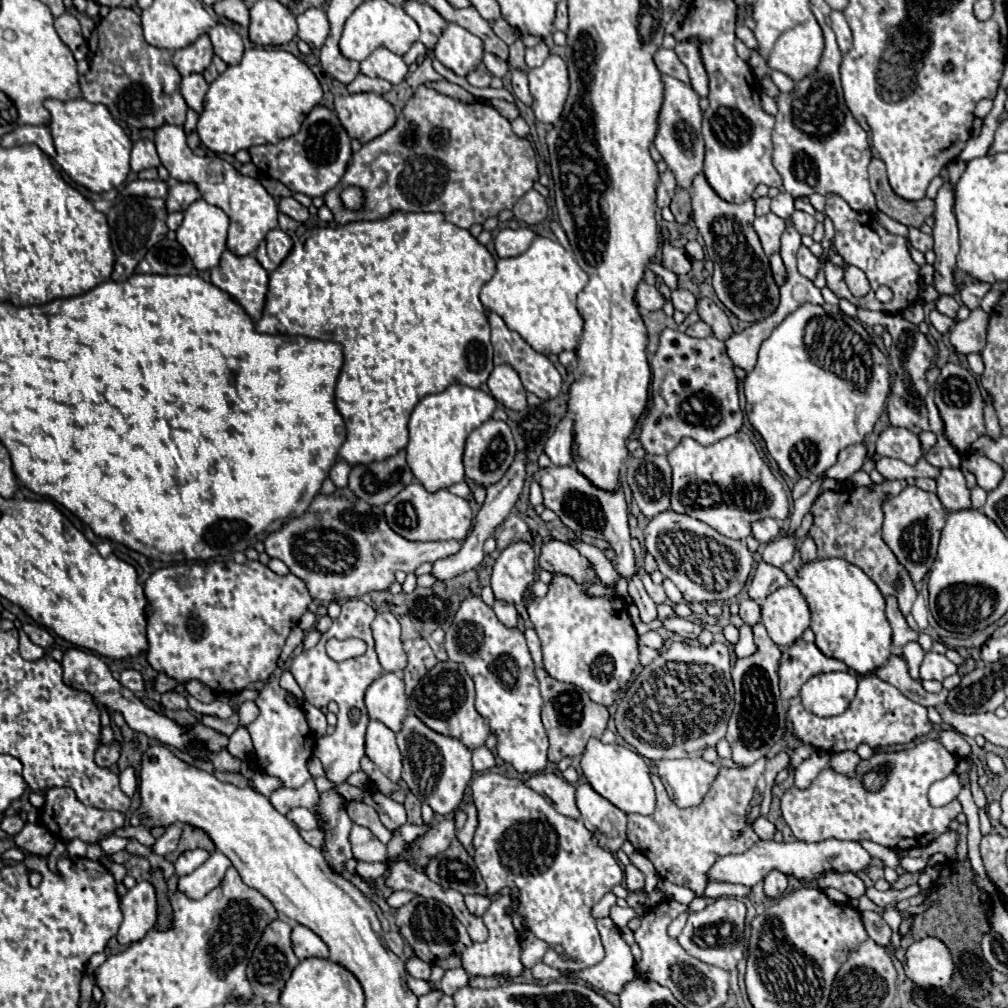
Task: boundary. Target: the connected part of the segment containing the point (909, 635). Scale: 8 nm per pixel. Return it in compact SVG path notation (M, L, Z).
M886 596L886 614L888 614L888 620L892 624L892 632L894 632L892 642L894 642L894 646L904 646L908 642L918 640L918 632L908 626L906 618L898 610L898 604L896 604L896 600L892 596Z

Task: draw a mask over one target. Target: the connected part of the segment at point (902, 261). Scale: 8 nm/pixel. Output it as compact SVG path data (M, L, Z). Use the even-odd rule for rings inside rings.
M826 196L826 210L824 214L832 220L836 236L834 236L834 244L838 254L842 256L844 264L850 266L858 266L868 282L870 282L870 292L862 298L856 298L850 294L846 282L844 282L844 268L842 266L834 266L834 264L826 264L824 266L824 276L826 276L826 286L838 296L838 298L846 298L848 302L856 304L858 308L866 308L866 310L880 310L880 312L888 312L888 314L900 314L902 310L906 310L910 304L914 304L918 300L918 292L920 292L920 268L918 264L910 258L910 250L906 246L906 238L902 236L892 236L888 234L884 228L872 228L870 224L862 224L858 220L858 212L854 212L852 208L848 208L848 204L844 204L844 200L840 200L840 196ZM878 286L888 286L894 292L894 302L882 304L874 298L874 290Z

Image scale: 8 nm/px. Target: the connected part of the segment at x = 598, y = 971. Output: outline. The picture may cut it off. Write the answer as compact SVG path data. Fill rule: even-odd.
M598 918L598 932L604 942L606 956L602 962L588 970L580 970L576 976L602 992L620 994L622 988L636 978L630 946L622 940L622 934L612 918Z

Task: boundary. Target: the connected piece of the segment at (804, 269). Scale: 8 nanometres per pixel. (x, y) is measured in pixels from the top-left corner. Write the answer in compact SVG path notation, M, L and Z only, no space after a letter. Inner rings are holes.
M800 246L800 250L798 250L798 272L800 272L804 278L814 280L816 274L820 272L820 268L822 268L820 260L818 260L806 246Z

